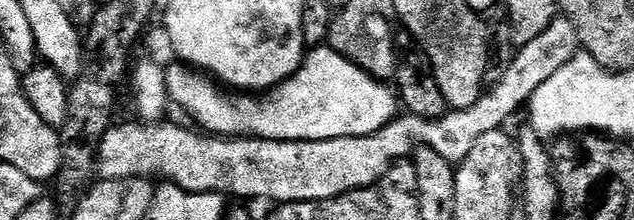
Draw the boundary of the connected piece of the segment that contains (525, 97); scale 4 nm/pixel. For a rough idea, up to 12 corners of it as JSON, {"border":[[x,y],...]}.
{"border":[[558,16],[472,108],[319,142],[115,124],[106,180],[323,202],[427,146],[460,163],[579,53]]}

